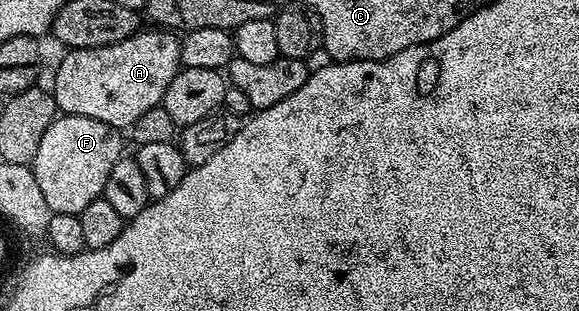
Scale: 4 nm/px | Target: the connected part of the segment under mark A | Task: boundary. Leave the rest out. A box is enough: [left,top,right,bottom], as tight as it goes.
[51,29,182,129]

